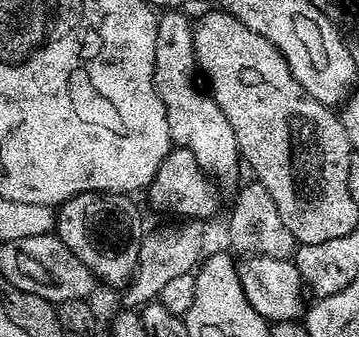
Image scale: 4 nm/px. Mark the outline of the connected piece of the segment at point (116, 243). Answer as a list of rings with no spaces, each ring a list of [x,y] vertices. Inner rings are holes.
[[[85,192],[57,205],[56,234],[92,270],[95,281],[125,286],[134,275],[144,227],[137,206],[130,200],[129,195],[116,192]]]

